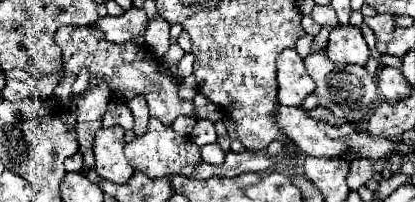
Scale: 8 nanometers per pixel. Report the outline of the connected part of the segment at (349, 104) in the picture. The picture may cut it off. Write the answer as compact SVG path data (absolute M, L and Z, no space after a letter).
M312 53L306 61L306 71L314 79L316 89L310 93L302 105L302 109L314 109L314 107L326 107L330 109L336 117L346 119L348 123L360 123L366 121L372 115L374 101L378 99L378 85L374 77L366 71L362 65L338 65L332 63L326 53Z

